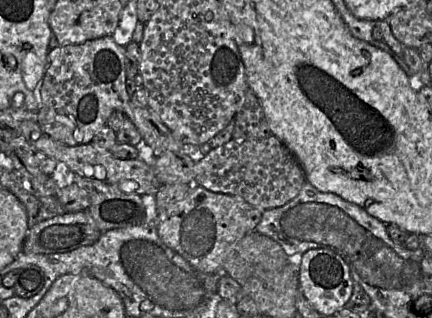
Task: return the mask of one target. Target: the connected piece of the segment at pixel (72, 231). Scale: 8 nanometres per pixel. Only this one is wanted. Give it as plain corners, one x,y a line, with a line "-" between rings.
86,211
65,212
28,229
22,246
25,254
62,254
95,243
102,232

